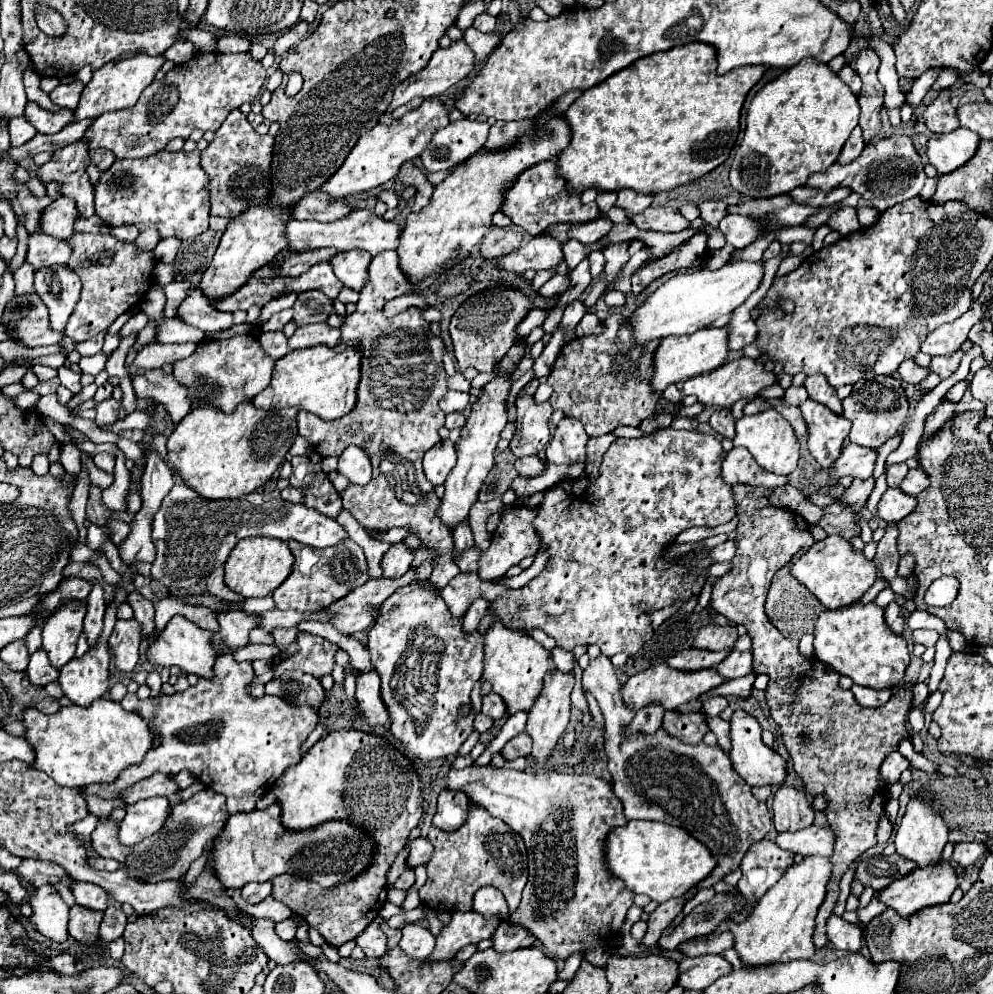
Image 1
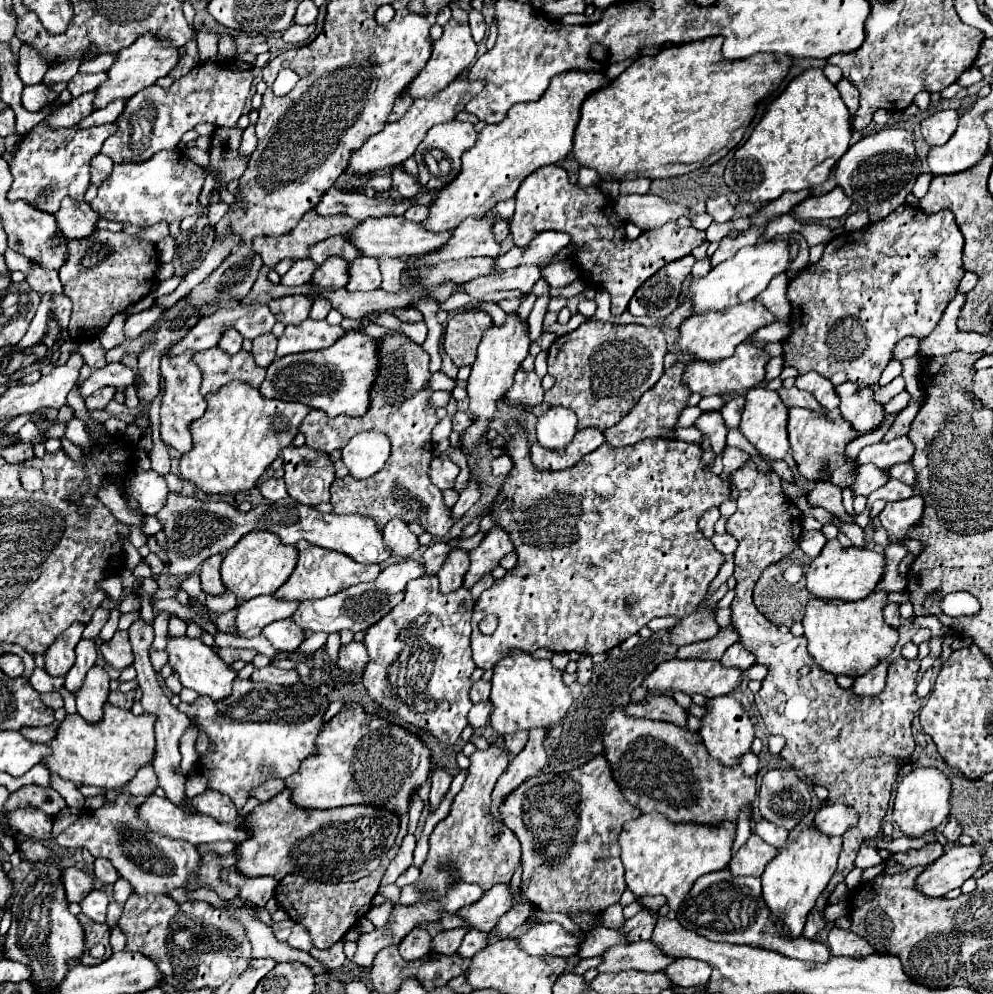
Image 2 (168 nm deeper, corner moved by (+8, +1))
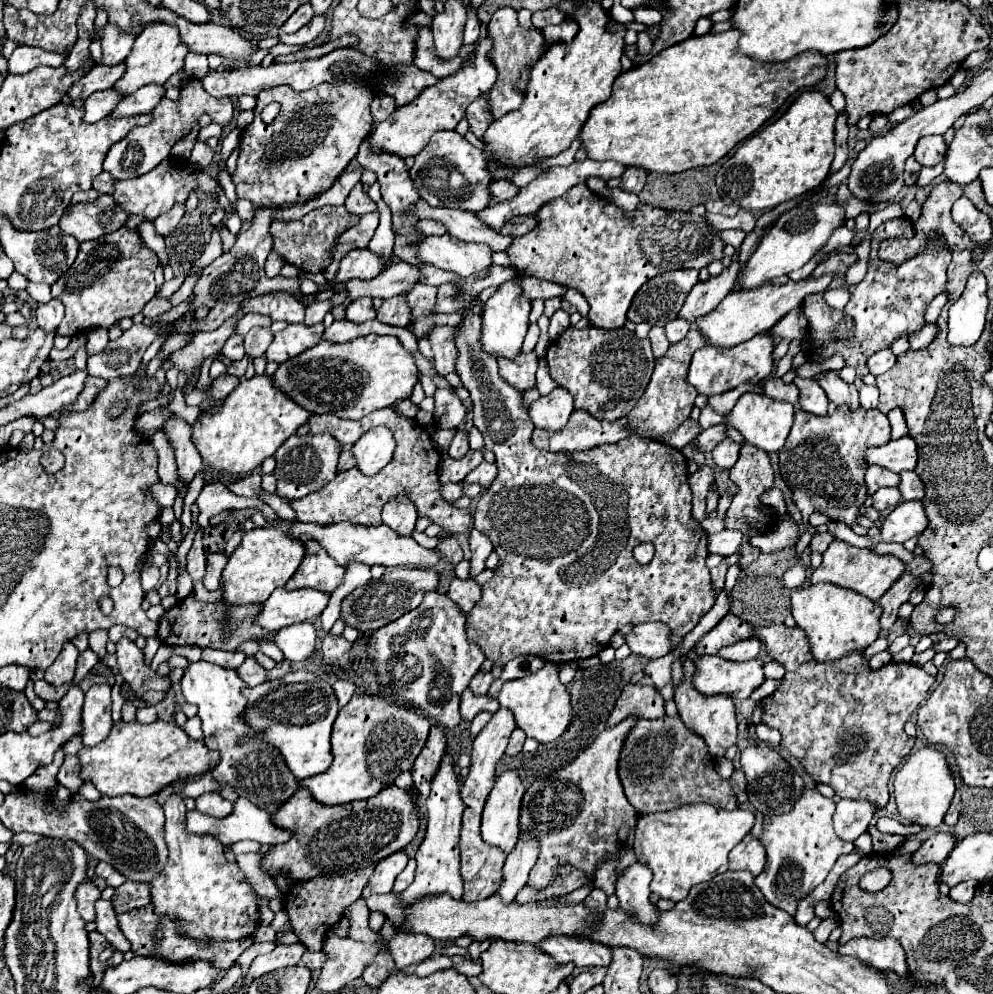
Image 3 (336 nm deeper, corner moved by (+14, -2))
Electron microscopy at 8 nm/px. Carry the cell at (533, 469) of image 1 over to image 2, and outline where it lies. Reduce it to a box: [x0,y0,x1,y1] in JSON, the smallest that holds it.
[492,454,514,476]

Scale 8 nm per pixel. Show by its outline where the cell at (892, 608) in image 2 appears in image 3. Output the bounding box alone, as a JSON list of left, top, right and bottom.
[878,573,921,629]

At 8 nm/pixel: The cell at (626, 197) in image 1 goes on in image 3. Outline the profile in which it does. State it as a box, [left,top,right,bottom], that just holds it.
[620,167,648,195]

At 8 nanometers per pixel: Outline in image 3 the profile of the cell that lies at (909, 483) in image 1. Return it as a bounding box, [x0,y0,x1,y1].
[872,487,902,511]

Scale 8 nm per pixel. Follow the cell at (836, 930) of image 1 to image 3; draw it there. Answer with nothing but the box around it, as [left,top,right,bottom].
[840,939,910,977]

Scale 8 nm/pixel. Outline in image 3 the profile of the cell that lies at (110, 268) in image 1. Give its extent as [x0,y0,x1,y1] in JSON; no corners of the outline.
[52,227,158,335]

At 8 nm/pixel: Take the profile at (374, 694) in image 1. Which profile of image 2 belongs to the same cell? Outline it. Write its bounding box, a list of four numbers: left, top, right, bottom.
[338,642,368,676]

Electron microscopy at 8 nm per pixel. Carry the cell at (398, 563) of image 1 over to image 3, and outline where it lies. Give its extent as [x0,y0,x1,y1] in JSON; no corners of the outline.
[382,493,418,535]

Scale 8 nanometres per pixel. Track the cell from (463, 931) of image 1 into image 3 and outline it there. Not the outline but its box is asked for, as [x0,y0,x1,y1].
[496,831,540,903]

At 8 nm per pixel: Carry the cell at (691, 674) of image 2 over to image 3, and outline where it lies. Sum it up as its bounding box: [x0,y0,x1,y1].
[694,655,764,699]

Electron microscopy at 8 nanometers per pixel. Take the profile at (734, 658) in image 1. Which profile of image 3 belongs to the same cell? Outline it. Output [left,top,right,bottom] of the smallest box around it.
[718,639,762,661]

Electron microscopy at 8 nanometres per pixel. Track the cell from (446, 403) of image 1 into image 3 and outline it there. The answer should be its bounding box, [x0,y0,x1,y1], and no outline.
[394,399,418,419]

